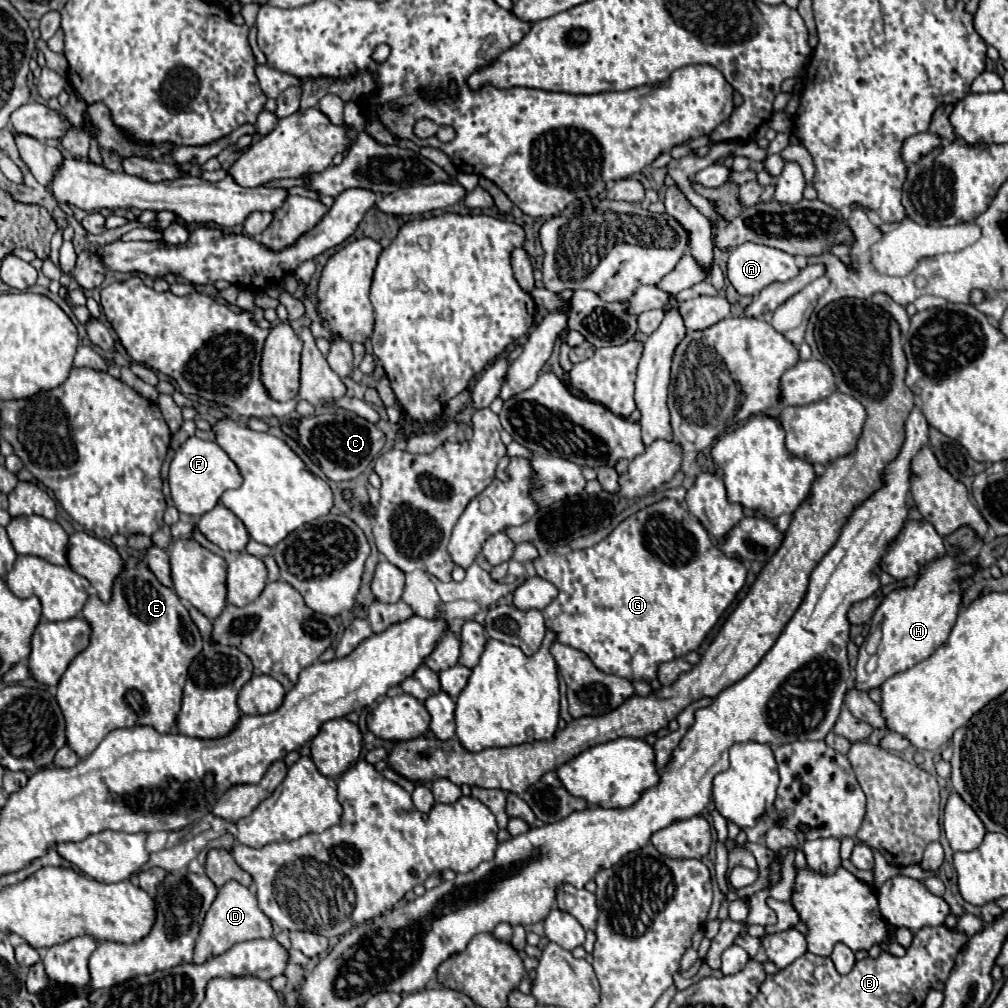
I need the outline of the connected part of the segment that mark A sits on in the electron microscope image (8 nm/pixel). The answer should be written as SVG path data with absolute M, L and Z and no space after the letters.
M742 243L728 257L728 279L740 295L756 297L766 285L776 283L776 281L788 281L788 279L796 277L798 273L800 273L800 269L792 255L788 255L780 249L774 249L774 247L758 245L758 243Z

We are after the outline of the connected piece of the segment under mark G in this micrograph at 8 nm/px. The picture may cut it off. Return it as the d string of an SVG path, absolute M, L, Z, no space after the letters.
M662 499L634 515L630 515L626 521L622 521L606 539L602 539L600 543L588 547L588 549L580 549L580 551L570 551L566 555L566 561L564 561L564 555L558 555L558 553L546 553L542 557L538 557L534 561L534 567L536 567L536 573L542 577L542 579L548 579L550 583L554 583L558 587L558 597L544 609L544 621L546 621L546 627L550 631L556 633L556 641L564 643L564 645L570 645L570 647L576 647L580 651L584 651L592 663L596 667L600 667L600 671L604 673L612 673L612 675L618 675L618 677L624 677L628 681L652 681L656 679L656 669L660 667L660 663L666 663L666 661L672 661L676 657L682 657L690 651L696 651L700 647L700 643L704 641L704 637L708 635L708 631L716 625L716 621L720 619L720 615L726 611L726 607L734 601L736 593L742 589L744 585L744 579L746 579L746 567L738 561L738 559L732 559L732 557L726 557L718 547L716 543L712 541L712 537L708 535L708 531L700 525L698 519L694 519L688 511L680 509L680 505L674 501L674 499Z

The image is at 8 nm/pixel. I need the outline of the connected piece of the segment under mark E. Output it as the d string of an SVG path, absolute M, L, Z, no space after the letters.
M128 557L124 561L122 573L114 579L112 599L104 603L96 593L92 593L82 609L82 617L90 623L92 629L90 643L68 665L58 683L56 695L56 701L66 719L68 745L80 755L80 759L84 759L110 731L120 727L150 725L158 733L168 733L176 725L176 711L180 711L182 687L188 675L188 667L192 659L202 651L202 635L174 589L164 587L138 557Z

